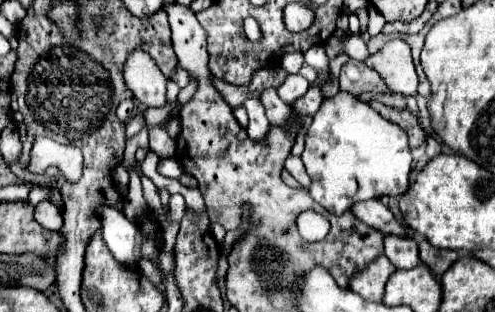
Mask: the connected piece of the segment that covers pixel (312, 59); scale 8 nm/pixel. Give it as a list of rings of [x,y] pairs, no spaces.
[[[312,46],[304,54],[304,60],[306,60],[306,64],[314,66],[320,72],[320,80],[328,80],[328,56],[322,46]]]

